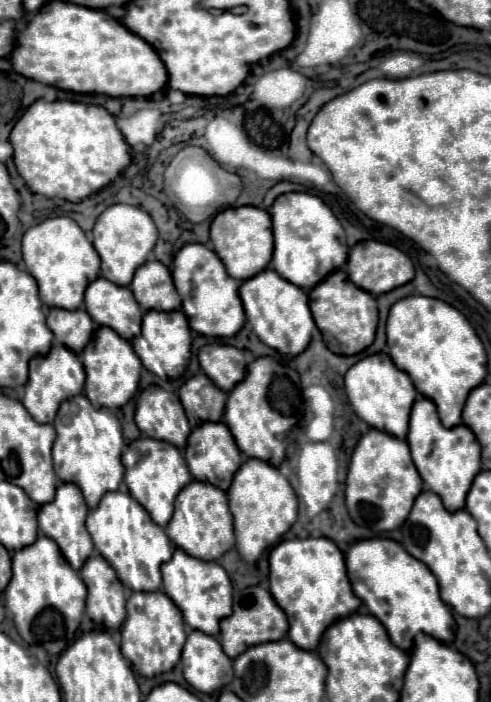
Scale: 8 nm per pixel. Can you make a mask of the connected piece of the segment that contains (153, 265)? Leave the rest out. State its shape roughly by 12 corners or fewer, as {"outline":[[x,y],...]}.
{"outline":[[157,260],[135,272],[131,290],[147,310],[181,308],[169,268]]}

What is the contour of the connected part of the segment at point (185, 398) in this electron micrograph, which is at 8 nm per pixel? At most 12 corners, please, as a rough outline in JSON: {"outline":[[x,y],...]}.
{"outline":[[205,374],[179,388],[191,428],[223,418],[227,392]]}

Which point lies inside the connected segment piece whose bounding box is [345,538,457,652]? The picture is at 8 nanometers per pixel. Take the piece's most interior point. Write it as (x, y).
(401, 592)

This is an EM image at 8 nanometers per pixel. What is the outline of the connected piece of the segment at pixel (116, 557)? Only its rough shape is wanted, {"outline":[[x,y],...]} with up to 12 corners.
{"outline":[[127,492],[89,510],[95,550],[135,592],[161,588],[173,544]]}

